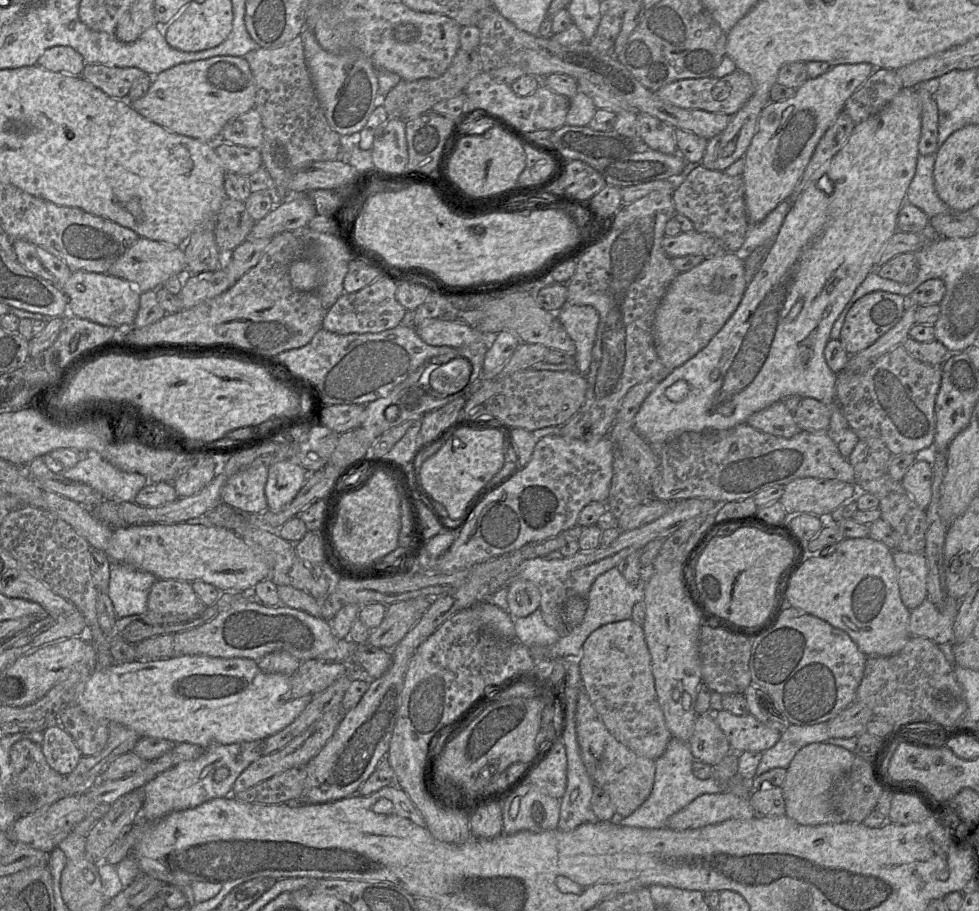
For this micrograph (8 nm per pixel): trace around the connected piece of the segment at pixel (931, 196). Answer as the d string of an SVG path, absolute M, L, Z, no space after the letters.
M935 154L920 155L914 177L907 189L905 203L909 202L931 218L949 210L958 212L947 206L937 195L934 187Z

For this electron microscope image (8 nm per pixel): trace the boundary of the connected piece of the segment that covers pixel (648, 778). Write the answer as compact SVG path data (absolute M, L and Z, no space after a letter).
M583 687L577 700L576 734L582 761L595 787L609 794L616 814L624 818L630 816L651 794L655 761L638 756L609 732Z

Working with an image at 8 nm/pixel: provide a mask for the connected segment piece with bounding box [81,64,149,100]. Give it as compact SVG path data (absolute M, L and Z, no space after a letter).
M85 64L81 76L106 95L126 100L132 84L137 79L149 75L133 67L118 68L102 64Z

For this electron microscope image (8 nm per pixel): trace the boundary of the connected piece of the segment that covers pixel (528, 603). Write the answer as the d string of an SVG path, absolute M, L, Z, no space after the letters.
M515 580L508 585L507 601L512 616L526 617L540 607L541 593L533 582Z

